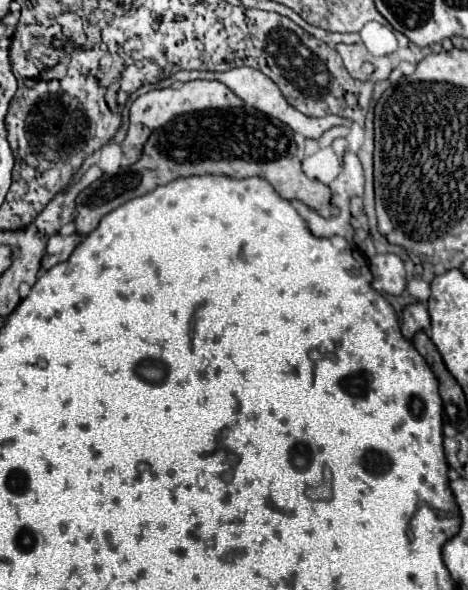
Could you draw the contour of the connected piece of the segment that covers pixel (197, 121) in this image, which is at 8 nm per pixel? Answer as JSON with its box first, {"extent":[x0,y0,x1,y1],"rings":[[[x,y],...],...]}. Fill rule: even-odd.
{"extent":[77,107,337,233],"rings":[[[253,107],[209,109],[177,117],[177,121],[171,121],[165,127],[153,131],[145,143],[143,157],[135,165],[125,167],[115,175],[103,175],[85,191],[81,191],[77,197],[77,233],[91,233],[107,213],[135,197],[153,191],[159,185],[173,181],[175,177],[207,173],[227,175],[233,179],[263,177],[283,199],[297,199],[307,207],[313,207],[313,211],[317,211],[321,217],[337,215],[337,207],[333,207],[329,199],[329,187],[317,179],[309,179],[301,171],[293,131],[285,123]]]}

